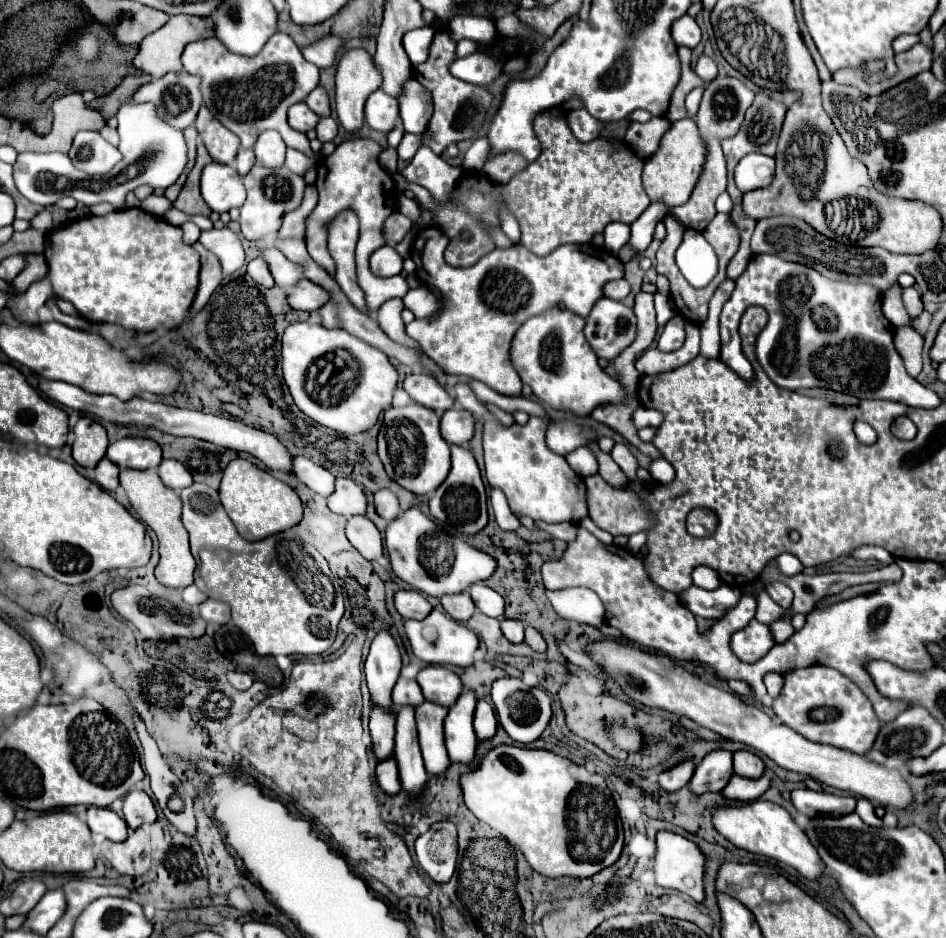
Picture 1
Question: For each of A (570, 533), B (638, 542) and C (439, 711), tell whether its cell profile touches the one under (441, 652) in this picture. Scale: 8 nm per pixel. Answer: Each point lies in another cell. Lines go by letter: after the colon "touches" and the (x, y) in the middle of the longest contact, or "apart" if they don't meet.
A: apart
B: apart
C: apart

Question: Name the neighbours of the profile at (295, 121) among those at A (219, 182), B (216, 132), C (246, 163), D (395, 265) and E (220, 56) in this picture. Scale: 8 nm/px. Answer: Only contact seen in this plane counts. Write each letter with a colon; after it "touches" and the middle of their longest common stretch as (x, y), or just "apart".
A: apart
B: apart
C: apart
D: apart
E: touches (288, 121)

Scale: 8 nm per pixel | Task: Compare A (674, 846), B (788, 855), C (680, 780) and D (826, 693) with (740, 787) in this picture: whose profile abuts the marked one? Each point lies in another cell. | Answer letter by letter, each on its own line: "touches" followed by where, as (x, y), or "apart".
A: apart
B: touches (747, 800)
C: apart
D: apart

